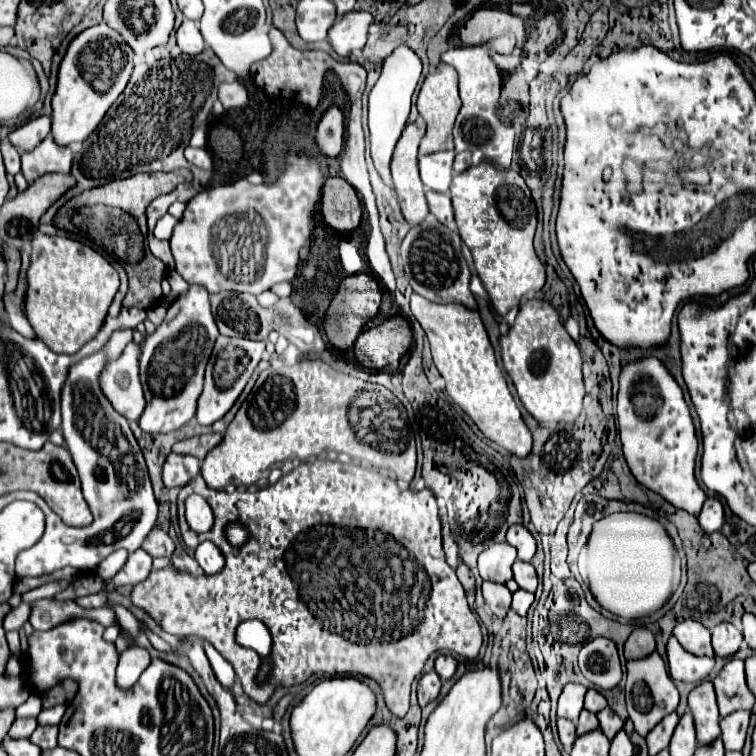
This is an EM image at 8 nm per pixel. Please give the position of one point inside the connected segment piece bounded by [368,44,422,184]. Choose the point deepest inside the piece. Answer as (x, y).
(389, 102)

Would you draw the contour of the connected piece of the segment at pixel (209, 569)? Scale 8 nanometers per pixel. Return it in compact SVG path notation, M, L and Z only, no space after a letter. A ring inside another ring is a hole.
M202 542L202 544L196 548L194 558L198 560L198 564L202 566L202 570L204 570L206 574L218 574L218 572L222 572L222 568L224 568L224 564L226 564L220 548L218 548L216 544L212 544L212 542Z

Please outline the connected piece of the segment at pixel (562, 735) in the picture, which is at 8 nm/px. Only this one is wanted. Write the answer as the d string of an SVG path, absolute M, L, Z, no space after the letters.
M558 718L557 729L561 743L565 750L570 752L577 738L575 724L571 720Z

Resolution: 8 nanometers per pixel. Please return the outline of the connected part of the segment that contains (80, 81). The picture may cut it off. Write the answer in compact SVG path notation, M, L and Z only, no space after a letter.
M104 22L84 30L70 42L60 64L58 88L52 98L52 138L58 146L70 146L72 142L86 140L126 88L134 54L130 46L120 42L120 34Z

